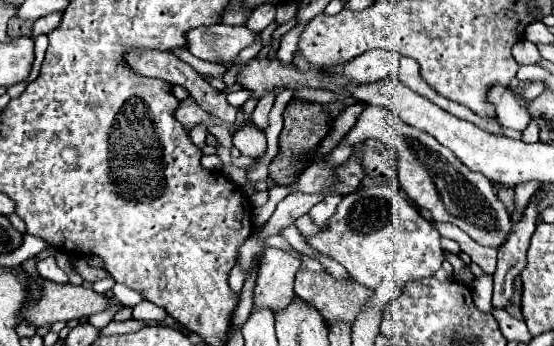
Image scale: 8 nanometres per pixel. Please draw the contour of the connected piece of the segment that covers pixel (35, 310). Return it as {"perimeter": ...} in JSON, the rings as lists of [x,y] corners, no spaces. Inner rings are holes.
{"perimeter":[[[41,280],[43,296],[37,304],[27,302],[23,308],[23,320],[37,326],[47,326],[57,320],[89,318],[109,306],[109,298],[97,294],[85,286],[73,284],[55,284],[51,280]]]}

